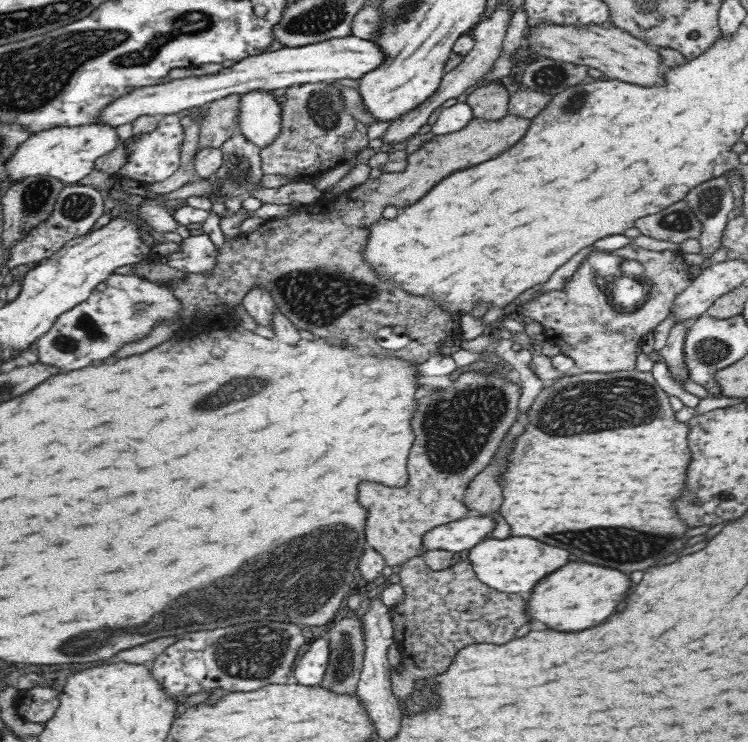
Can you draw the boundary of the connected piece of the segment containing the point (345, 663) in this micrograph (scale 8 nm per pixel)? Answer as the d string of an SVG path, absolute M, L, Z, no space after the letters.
M355 616L334 622L326 633L330 656L321 687L336 694L354 694L365 653L361 620Z

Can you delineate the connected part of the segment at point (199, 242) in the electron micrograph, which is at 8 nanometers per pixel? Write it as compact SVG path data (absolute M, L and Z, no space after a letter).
M183 233L183 239L180 245L180 250L159 257L159 260L183 270L186 273L204 274L210 276L217 255L216 246L206 233L198 235L186 235Z

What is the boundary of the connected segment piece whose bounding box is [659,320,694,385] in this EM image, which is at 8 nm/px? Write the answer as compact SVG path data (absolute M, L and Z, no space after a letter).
M694 320L676 322L671 328L666 346L659 350L661 358L667 364L670 374L672 374L674 380L680 385L682 385L684 380L690 380L688 376L688 365L684 361L684 347L688 329L693 322Z

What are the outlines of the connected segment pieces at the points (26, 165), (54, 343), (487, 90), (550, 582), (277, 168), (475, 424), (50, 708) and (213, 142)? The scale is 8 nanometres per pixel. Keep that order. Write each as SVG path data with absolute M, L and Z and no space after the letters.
M88 124L88 126L56 126L38 133L32 133L15 153L3 164L3 174L13 183L28 176L53 176L64 185L76 185L84 176L94 170L94 164L100 156L118 146L120 139L116 127L104 124Z
M113 273L105 282L102 282L79 306L60 314L52 328L38 338L37 355L40 361L50 366L58 366L62 372L80 370L90 366L94 360L110 358L122 344L138 342L145 338L160 321L169 321L180 312L180 301L174 296L174 291L160 284L149 282L148 279L135 275L120 275Z
M493 83L488 86L477 87L466 102L472 107L476 118L486 120L500 120L508 115L508 102L511 90L506 84Z
M570 562L562 570L556 570L548 578L542 578L526 599L530 620L546 624L550 630L558 632L578 632L604 622L614 614L616 606L626 598L632 581L630 574L614 568L592 566L588 562Z
M333 81L286 87L280 134L260 151L264 174L312 181L336 166L352 162L368 146L367 126L349 113L341 97L344 86L334 85Z
M470 370L462 372L452 382L452 386L434 390L426 398L418 398L416 414L412 418L412 432L416 436L410 456L408 456L408 486L390 488L374 482L360 482L358 502L368 510L365 536L369 548L378 551L384 557L385 564L396 566L408 559L424 554L423 536L433 528L466 517L468 508L463 503L468 484L474 476L480 474L496 456L502 440L518 416L518 400L521 395L521 383L514 383L499 373L488 370Z
M36 686L18 690L13 702L17 716L27 724L32 722L46 724L54 716L60 704L60 693L52 686Z
M230 95L209 104L206 116L199 124L198 150L204 147L220 148L232 134L239 131L239 104L241 95Z

